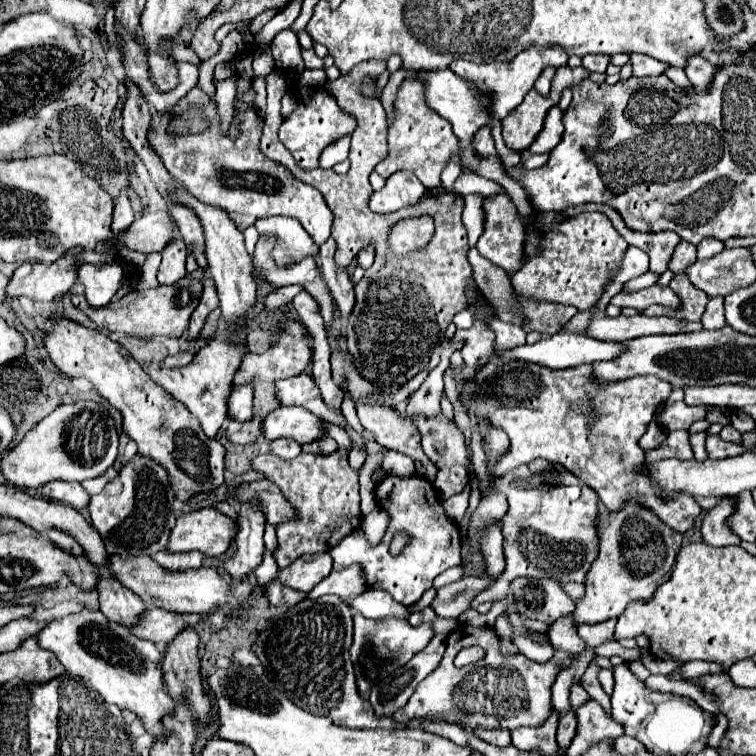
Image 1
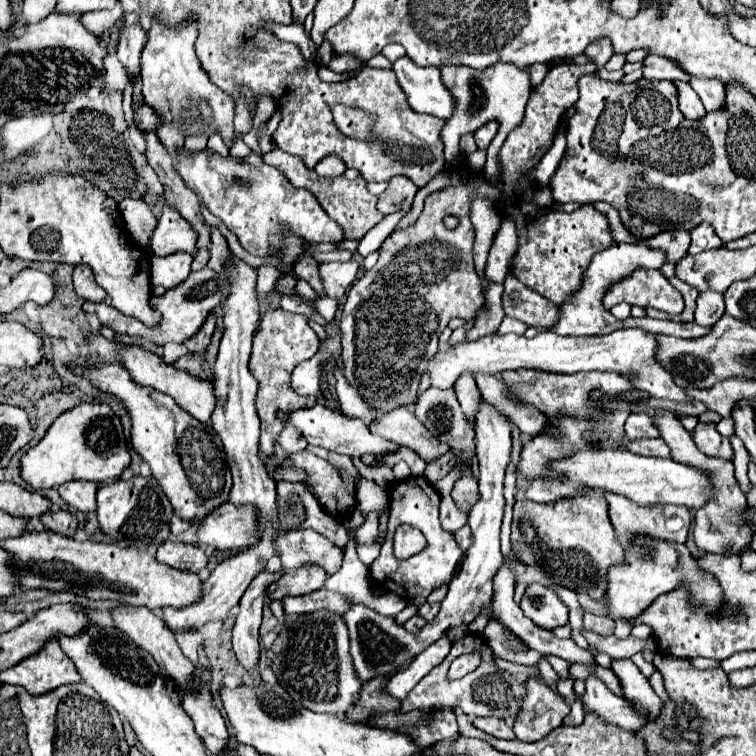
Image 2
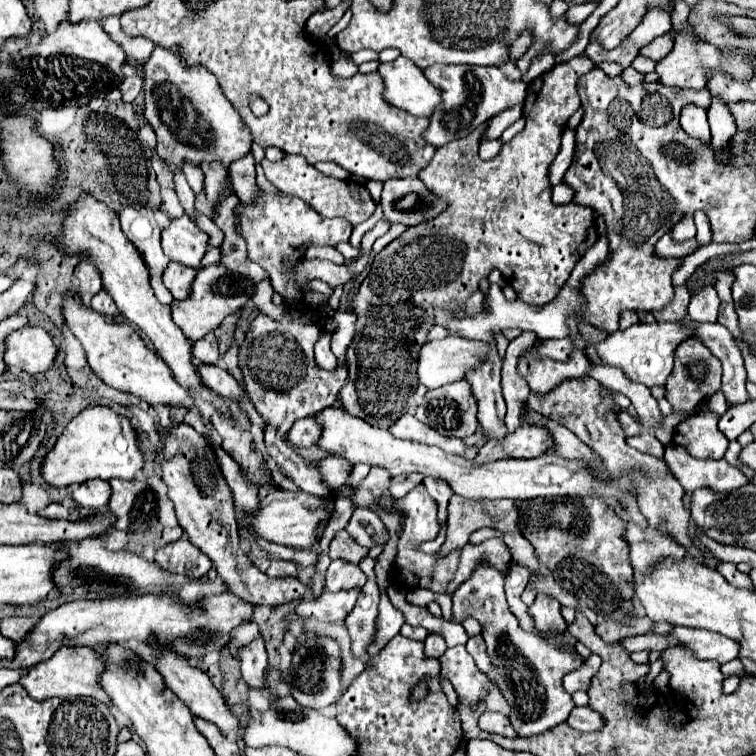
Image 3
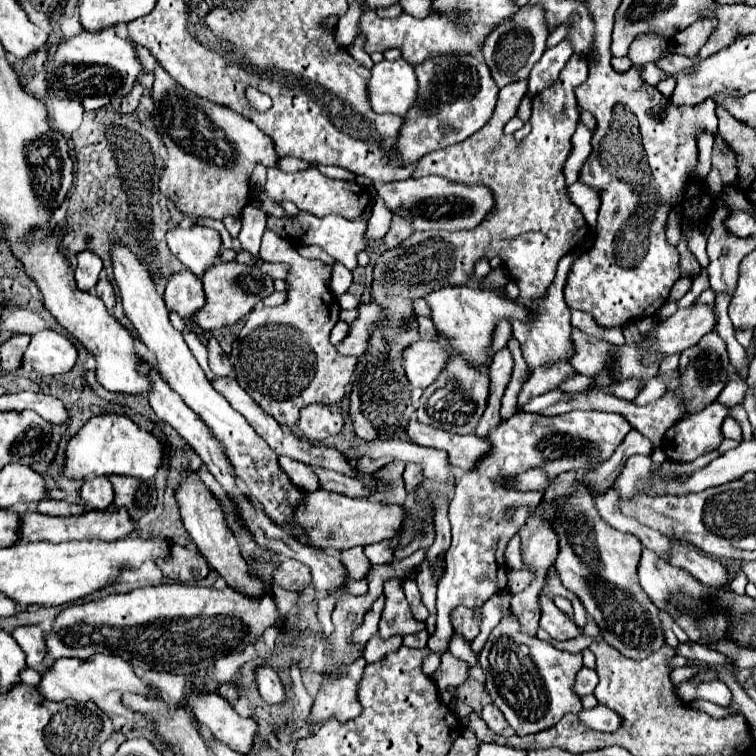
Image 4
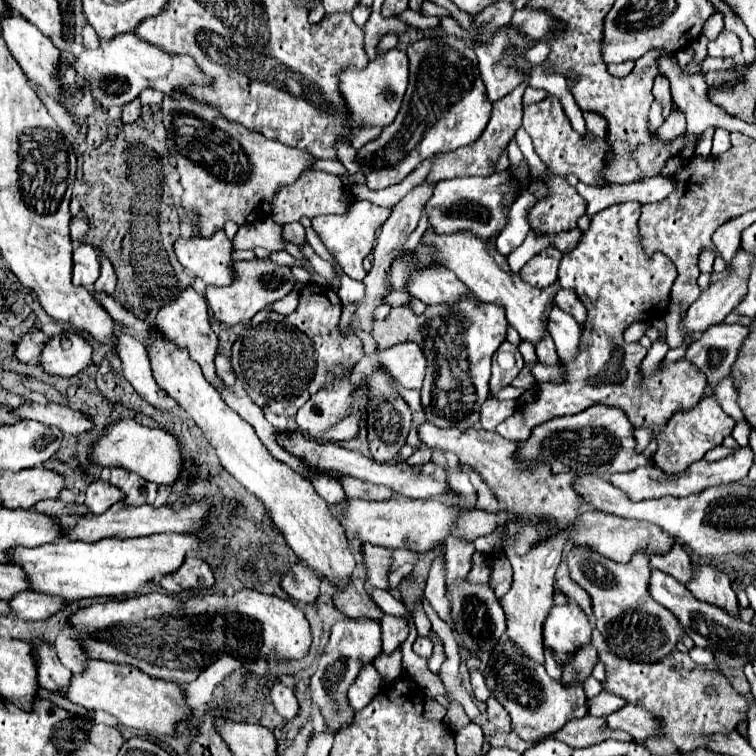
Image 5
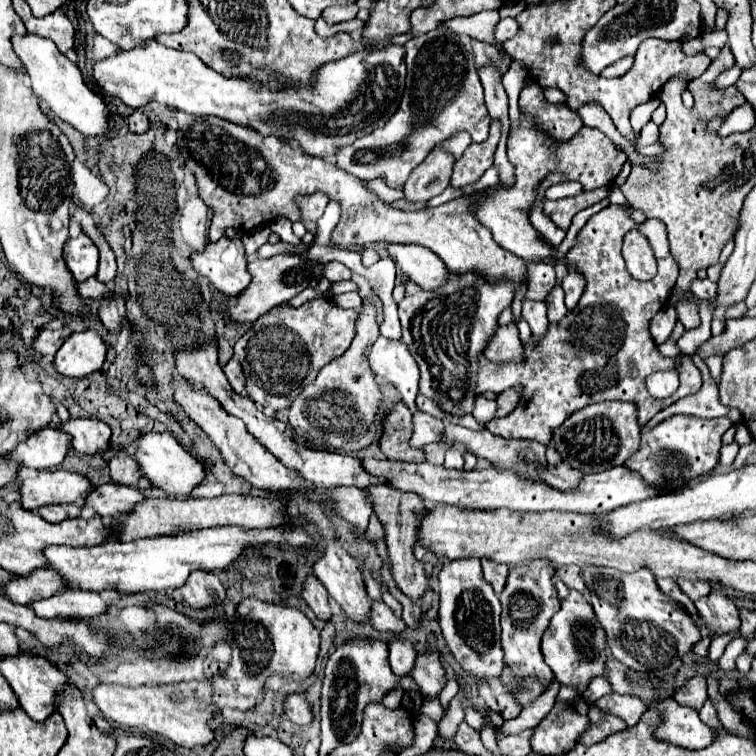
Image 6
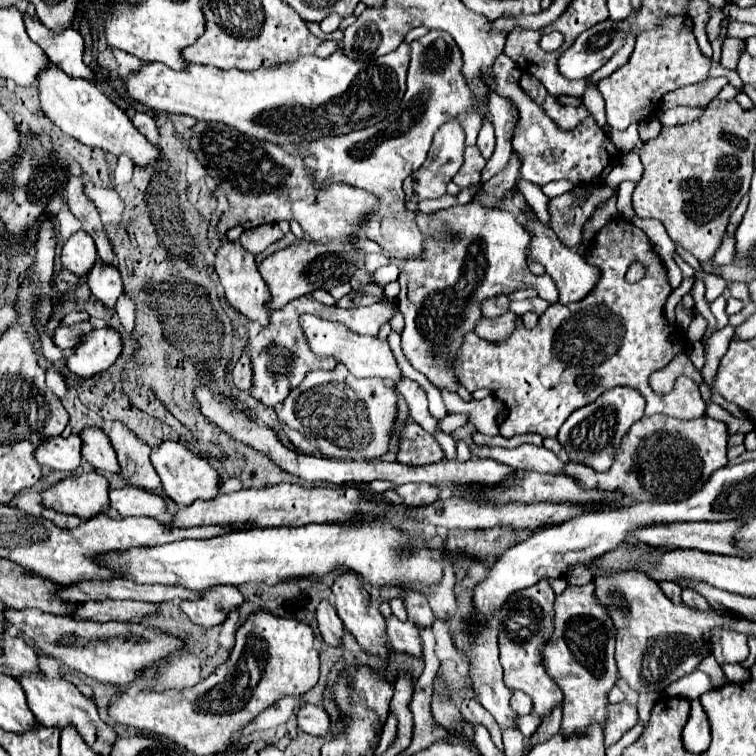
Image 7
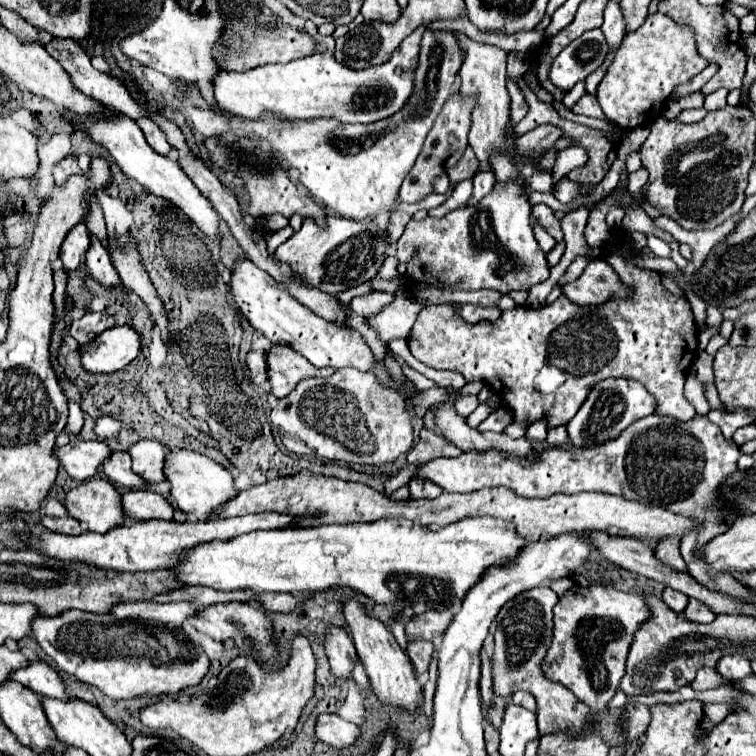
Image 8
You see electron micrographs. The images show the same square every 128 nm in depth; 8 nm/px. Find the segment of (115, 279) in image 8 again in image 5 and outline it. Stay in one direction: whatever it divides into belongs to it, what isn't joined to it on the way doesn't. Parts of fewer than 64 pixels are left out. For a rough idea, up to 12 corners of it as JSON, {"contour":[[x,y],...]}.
{"contour":[[116,332],[122,374],[158,410],[174,410],[152,378],[146,346]]}

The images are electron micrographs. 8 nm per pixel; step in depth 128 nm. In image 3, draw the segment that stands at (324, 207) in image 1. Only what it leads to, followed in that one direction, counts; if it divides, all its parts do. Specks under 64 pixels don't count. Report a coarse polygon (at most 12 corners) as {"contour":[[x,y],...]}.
{"contour":[[260,190],[236,206],[248,258],[295,302],[308,246],[348,242],[344,218]]}

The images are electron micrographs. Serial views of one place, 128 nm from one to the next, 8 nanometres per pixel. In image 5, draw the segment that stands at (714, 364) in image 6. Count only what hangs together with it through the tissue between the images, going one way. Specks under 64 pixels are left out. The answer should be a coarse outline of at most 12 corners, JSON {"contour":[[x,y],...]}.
{"contour":[[732,380],[714,390],[722,410],[736,422],[746,420]]}

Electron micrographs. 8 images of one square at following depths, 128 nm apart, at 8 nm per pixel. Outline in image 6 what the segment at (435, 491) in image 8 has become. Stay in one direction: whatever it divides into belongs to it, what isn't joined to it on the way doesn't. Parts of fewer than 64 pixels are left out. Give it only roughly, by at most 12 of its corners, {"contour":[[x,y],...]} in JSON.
{"contour":[[388,484],[364,488],[386,530],[392,576],[412,600],[428,586],[412,554],[424,502]]}

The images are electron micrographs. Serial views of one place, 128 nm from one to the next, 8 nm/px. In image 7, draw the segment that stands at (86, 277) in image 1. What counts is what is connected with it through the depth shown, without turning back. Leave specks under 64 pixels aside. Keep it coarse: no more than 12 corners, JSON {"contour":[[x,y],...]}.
{"contour":[[78,230],[62,248],[66,270],[86,276],[96,260],[96,244]]}

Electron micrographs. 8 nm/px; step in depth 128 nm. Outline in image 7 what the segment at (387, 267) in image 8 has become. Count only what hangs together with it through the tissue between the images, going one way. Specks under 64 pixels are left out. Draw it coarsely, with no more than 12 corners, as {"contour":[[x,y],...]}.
{"contour":[[382,253],[366,256],[365,267],[374,272],[388,263]]}

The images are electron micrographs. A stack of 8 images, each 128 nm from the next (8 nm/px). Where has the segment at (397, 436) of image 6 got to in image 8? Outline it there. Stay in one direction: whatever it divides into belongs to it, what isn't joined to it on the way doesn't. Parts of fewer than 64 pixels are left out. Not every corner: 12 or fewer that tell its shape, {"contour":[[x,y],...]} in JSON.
{"contour":[[422,428],[408,450],[408,464],[420,466],[444,456],[460,456],[460,448]]}

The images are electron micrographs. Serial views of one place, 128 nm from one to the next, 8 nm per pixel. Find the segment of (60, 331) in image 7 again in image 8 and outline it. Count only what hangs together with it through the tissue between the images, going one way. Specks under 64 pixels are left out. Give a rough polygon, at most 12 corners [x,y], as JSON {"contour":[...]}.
{"contour":[[86,312],[68,334],[80,344],[112,328],[110,314]]}

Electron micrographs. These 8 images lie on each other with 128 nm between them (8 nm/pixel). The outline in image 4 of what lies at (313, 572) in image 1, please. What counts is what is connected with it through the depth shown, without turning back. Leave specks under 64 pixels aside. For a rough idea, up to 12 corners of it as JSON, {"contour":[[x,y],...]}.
{"contour":[[198,472],[174,492],[198,552],[248,598],[270,594],[250,574],[216,496]]}

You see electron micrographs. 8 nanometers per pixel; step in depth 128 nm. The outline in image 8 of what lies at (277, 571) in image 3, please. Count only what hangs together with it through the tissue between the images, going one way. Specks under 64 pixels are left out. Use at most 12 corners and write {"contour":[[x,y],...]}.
{"contour":[[326,628],[324,648],[332,672],[348,678],[356,662],[348,632]]}

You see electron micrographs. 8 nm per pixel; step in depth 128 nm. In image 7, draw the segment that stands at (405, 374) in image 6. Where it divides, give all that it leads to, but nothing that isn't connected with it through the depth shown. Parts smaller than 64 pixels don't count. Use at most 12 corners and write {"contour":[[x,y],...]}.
{"contour":[[300,316],[316,356],[334,356],[360,378],[396,384],[402,370],[386,340]]}

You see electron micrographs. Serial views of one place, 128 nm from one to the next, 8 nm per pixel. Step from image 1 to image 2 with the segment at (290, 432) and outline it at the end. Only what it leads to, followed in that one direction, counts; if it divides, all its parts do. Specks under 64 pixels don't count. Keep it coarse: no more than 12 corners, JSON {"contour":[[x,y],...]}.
{"contour":[[324,406],[278,412],[308,444],[346,456],[396,448]]}

